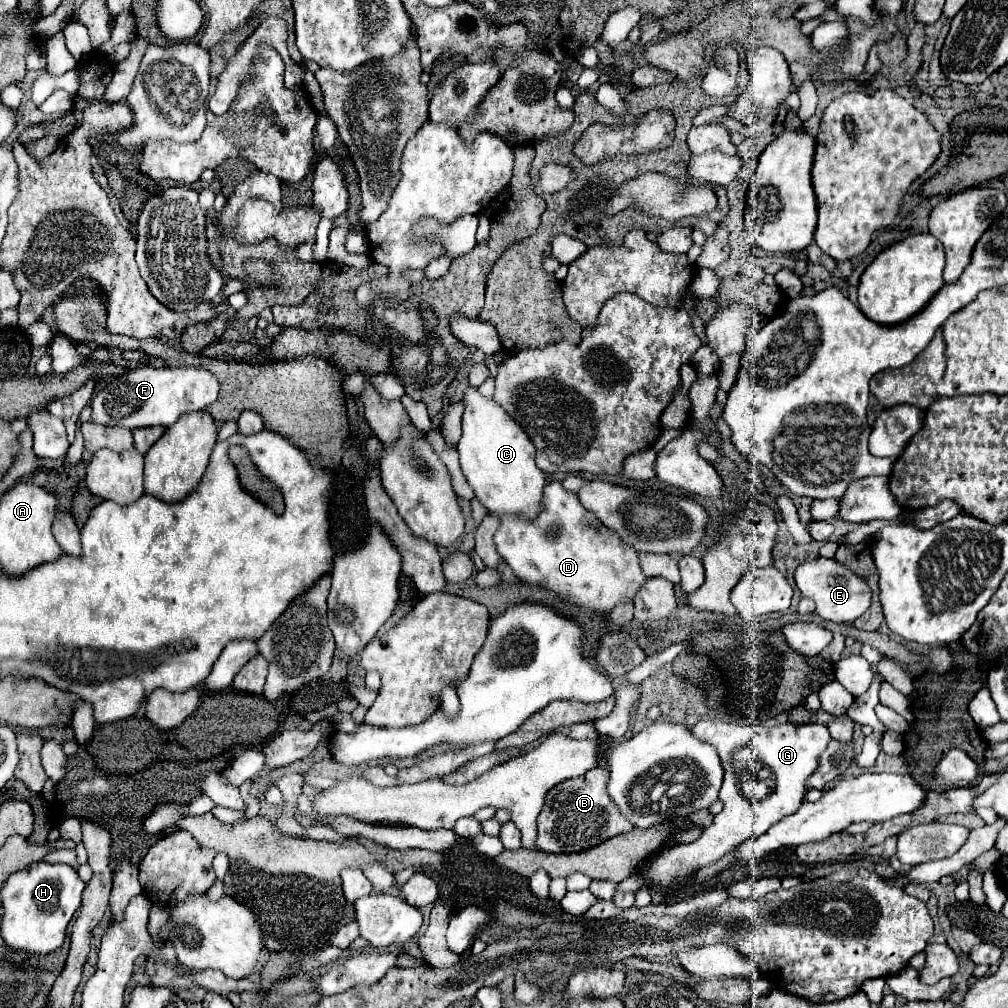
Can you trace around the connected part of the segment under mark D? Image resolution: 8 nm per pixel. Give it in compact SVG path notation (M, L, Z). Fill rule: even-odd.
M550 482L544 488L542 510L534 520L502 516L494 544L514 574L530 584L542 584L574 604L608 614L618 602L634 598L646 576L640 570L636 550L606 528L594 514L582 508L574 492Z

